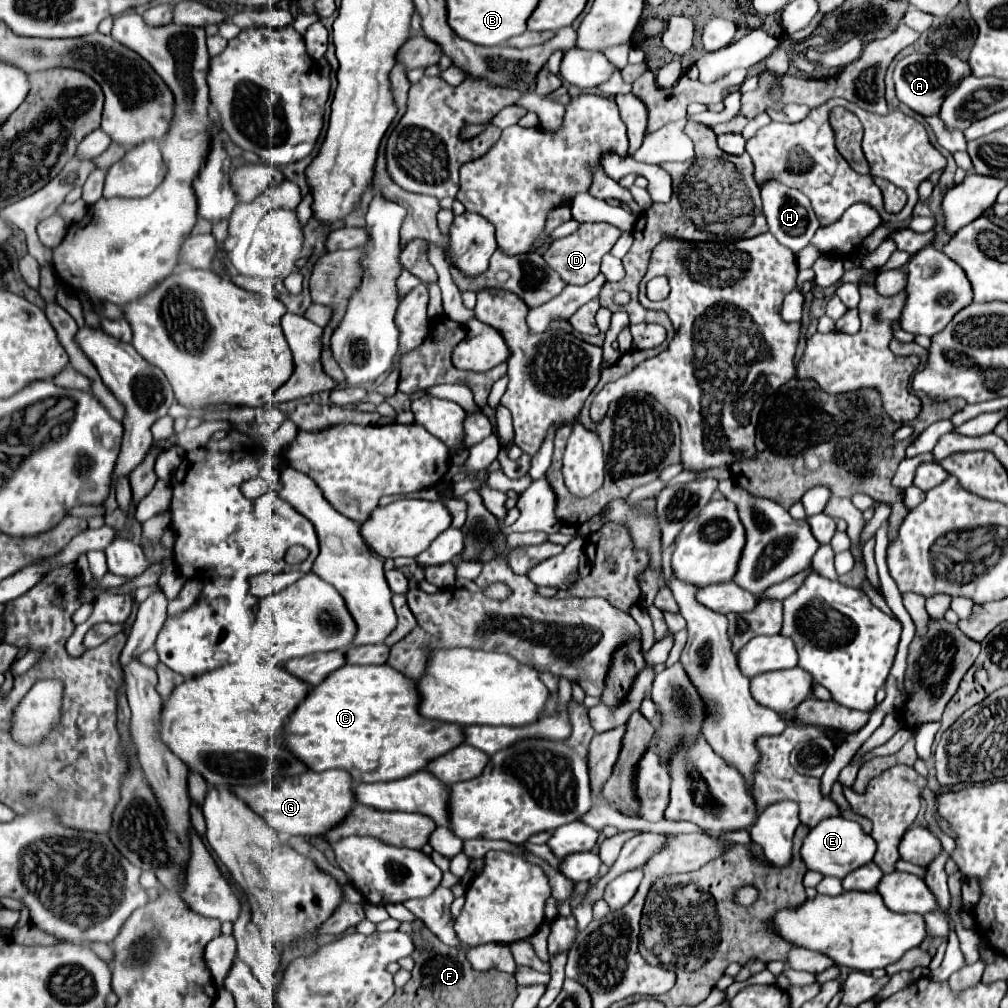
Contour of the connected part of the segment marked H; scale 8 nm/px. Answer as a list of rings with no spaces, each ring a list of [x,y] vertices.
[[[765,181],[761,185],[761,199],[763,199],[763,215],[767,219],[769,231],[775,235],[775,239],[781,245],[789,247],[793,253],[799,253],[803,247],[807,247],[811,237],[819,229],[819,221],[811,207],[811,201],[799,189],[785,187],[779,181]]]

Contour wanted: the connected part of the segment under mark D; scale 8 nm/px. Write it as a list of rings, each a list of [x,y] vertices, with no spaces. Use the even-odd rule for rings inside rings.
[[[583,223],[573,235],[565,239],[557,239],[549,249],[543,253],[545,261],[571,285],[585,285],[597,273],[601,265],[601,257],[615,245],[621,231],[609,223]]]

